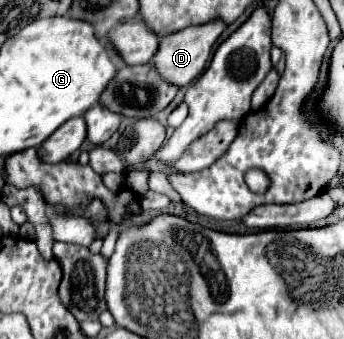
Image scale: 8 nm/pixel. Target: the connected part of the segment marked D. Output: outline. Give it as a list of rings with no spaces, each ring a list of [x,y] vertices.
[[[213,19],[205,25],[193,25],[193,27],[185,27],[181,31],[175,31],[171,35],[161,37],[159,41],[159,51],[153,57],[153,63],[157,65],[157,71],[167,79],[167,81],[175,81],[175,85],[183,87],[193,83],[207,67],[207,61],[211,57],[211,47],[213,43],[219,39],[219,35],[227,29],[227,23],[223,23],[221,19]]]

